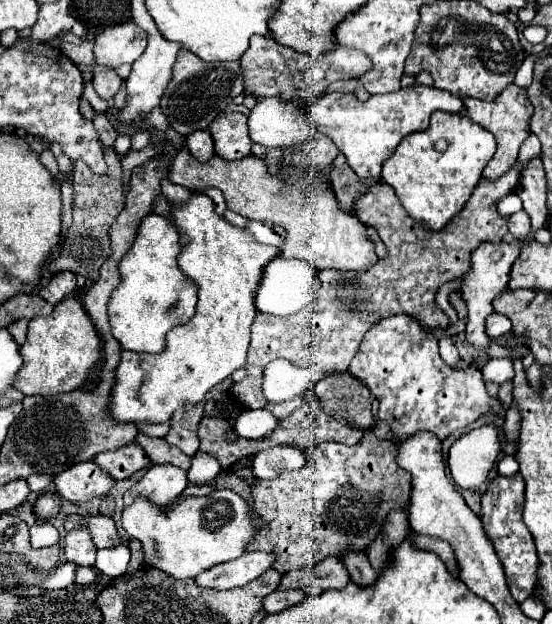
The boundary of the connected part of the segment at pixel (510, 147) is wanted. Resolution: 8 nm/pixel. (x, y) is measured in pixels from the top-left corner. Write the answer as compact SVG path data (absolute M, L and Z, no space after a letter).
M509 85L509 89L505 89L501 93L501 97L497 101L493 101L493 103L485 103L485 101L469 97L469 99L465 99L465 115L473 123L477 123L477 125L485 127L487 131L491 131L495 135L495 139L497 139L497 153L487 163L487 167L483 171L483 179L495 181L495 179L503 177L513 167L521 143L529 137L529 121L531 121L531 115L533 115L533 105L529 103L525 89L521 89L517 85Z

